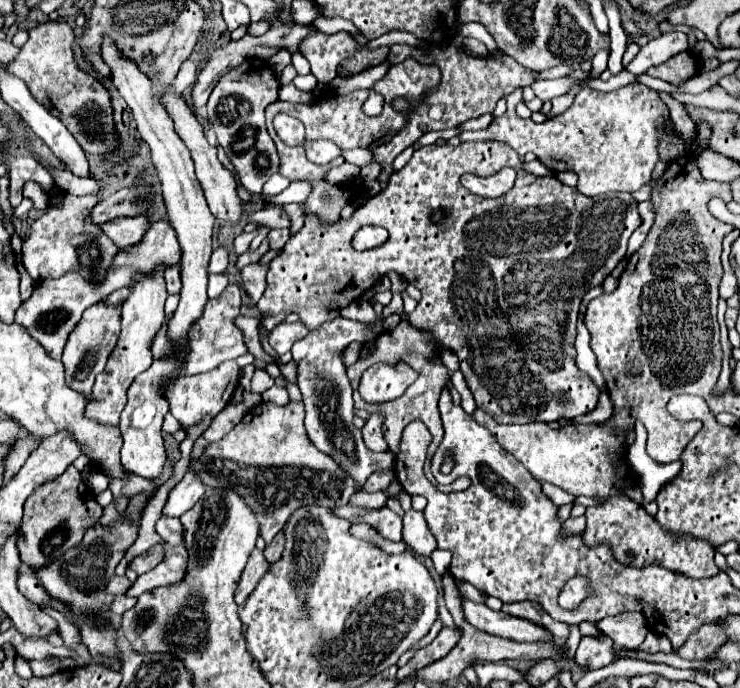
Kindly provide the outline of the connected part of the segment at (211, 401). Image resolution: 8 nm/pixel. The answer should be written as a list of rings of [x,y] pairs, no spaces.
[[[235,360],[225,361],[215,370],[203,372],[203,374],[195,374],[195,376],[181,376],[177,380],[177,384],[171,384],[165,394],[169,398],[169,406],[171,406],[171,414],[181,422],[183,430],[189,430],[191,426],[199,424],[201,418],[211,416],[215,418],[227,404],[231,401],[232,394],[238,384],[241,369]]]

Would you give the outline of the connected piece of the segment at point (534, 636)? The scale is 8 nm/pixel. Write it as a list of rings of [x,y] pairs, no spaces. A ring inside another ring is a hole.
[[[462,597],[464,618],[475,628],[489,632],[493,636],[517,640],[517,642],[549,642],[553,636],[547,632],[547,628],[541,628],[535,622],[529,622],[525,618],[509,616],[505,612],[495,612],[487,608],[485,604],[477,604]]]

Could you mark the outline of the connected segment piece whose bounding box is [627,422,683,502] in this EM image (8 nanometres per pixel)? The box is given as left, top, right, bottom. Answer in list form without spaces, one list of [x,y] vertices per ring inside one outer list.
[[[637,422],[635,424],[635,442],[627,450],[627,460],[640,478],[639,487],[643,492],[643,500],[649,502],[659,494],[659,490],[665,484],[673,482],[679,476],[683,464],[681,464],[681,460],[671,462],[671,464],[655,464],[645,452],[646,441],[646,429],[643,428],[641,422]]]

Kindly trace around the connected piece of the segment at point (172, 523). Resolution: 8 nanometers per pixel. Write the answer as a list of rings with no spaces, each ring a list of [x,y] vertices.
[[[163,518],[157,522],[157,534],[171,546],[175,544],[183,544],[183,536],[185,536],[185,530],[183,530],[183,524],[179,518]]]

